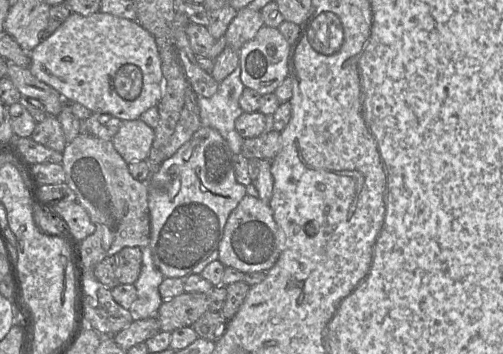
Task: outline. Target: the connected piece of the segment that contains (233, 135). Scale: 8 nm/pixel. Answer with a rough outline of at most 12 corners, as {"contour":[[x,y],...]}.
{"contour":[[238,65],[209,98],[198,96],[201,125],[216,129],[233,154],[245,86]]}

